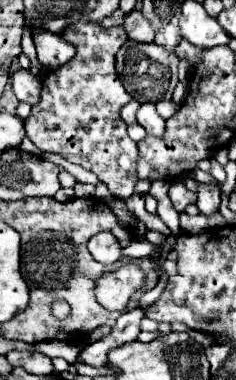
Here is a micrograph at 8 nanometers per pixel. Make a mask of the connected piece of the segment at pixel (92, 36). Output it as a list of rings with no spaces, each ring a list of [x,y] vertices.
[[[80,20],[76,24],[70,24],[60,34],[60,38],[66,40],[68,44],[72,44],[76,48],[76,54],[74,54],[74,58],[70,58],[70,62],[66,62],[64,66],[60,66],[56,70],[42,70],[42,74],[40,74],[42,94],[40,94],[40,102],[32,106],[30,116],[24,120],[26,134],[42,152],[60,154],[68,162],[74,162],[74,164],[94,172],[100,178],[100,182],[104,182],[116,198],[128,198],[134,194],[134,186],[138,182],[138,178],[136,178],[138,148],[136,148],[136,142],[128,138],[128,132],[126,132],[128,126],[120,118],[122,106],[128,104],[132,100],[132,96],[124,90],[120,76],[116,72],[116,66],[114,66],[116,52],[128,40],[128,36],[126,36],[124,28],[120,28],[120,26],[102,28],[98,22]]]

